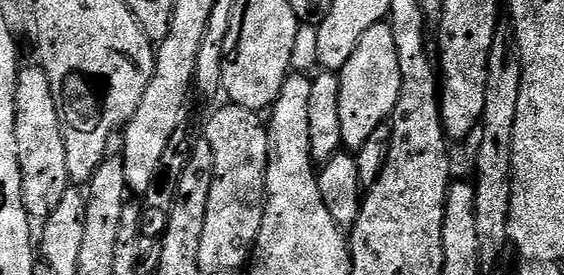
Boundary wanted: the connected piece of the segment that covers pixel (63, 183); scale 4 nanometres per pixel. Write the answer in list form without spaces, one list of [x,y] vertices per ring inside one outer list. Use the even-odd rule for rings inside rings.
[[[36,63],[25,69],[23,66],[16,74],[16,146],[22,175],[22,203],[29,218],[47,219],[54,207],[62,203],[62,195],[66,195],[70,187],[70,178],[54,91],[50,91],[46,71]]]

